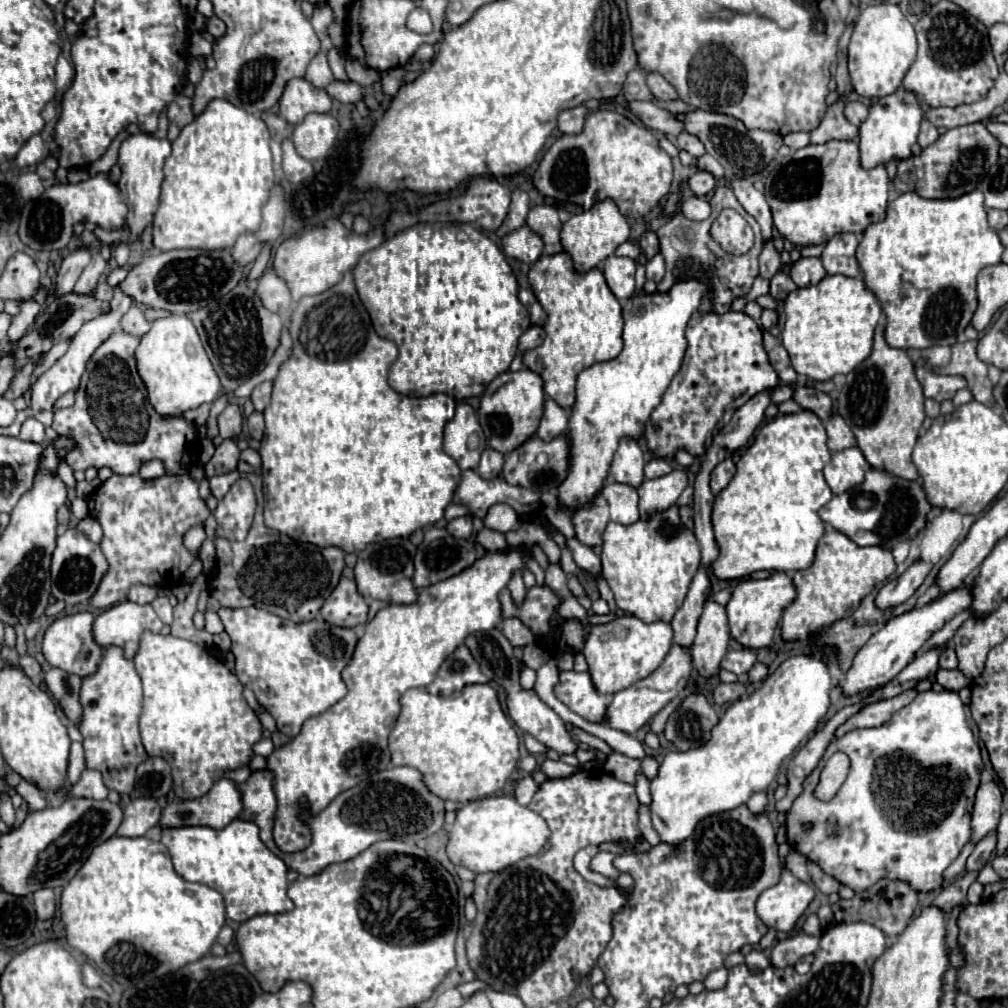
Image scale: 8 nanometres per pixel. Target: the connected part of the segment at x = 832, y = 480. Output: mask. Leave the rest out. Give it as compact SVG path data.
M850 447L832 455L832 461L824 467L824 479L834 495L840 495L864 481L868 461L858 447Z

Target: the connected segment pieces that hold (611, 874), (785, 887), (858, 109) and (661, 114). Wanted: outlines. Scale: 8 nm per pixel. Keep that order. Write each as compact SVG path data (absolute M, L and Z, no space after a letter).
M600 851L594 857L594 861L592 861L592 869L598 871L598 873L602 873L604 877L616 881L618 875L620 875L620 871L614 867L614 859L616 859L616 853L612 853L612 851Z
M788 869L782 873L782 881L766 889L756 901L756 913L768 929L792 931L796 921L808 909L814 899L814 887L796 879Z
M852 101L846 105L846 111L844 111L846 119L852 123L852 125L860 125L864 119L866 119L866 105L860 103L860 101Z
M630 101L630 111L640 117L640 121L654 131L662 131L666 135L678 135L684 131L680 119L674 113L658 107L652 101Z

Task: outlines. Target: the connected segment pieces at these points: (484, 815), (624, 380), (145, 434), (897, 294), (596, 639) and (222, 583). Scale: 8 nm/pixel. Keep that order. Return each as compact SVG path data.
M484 797L484 799L476 799L476 801L466 803L456 813L456 821L452 825L446 851L448 851L448 857L454 865L462 865L474 873L490 873L490 871L502 871L528 855L536 855L546 845L548 839L550 839L548 823L532 809L522 807L514 797Z
M706 281L676 283L668 293L634 295L622 307L624 315L624 349L616 359L600 361L586 367L576 381L576 403L568 421L570 469L558 485L558 505L566 513L574 513L588 503L604 487L612 457L620 439L640 439L654 407L662 401L666 387L680 369L686 337L684 329L692 313L698 309L702 295L708 293Z
M124 331L112 333L90 357L90 361L96 365L96 371L92 367L86 369L86 373L80 379L80 387L76 389L76 401L68 409L60 409L54 413L54 423L52 429L74 441L74 447L66 455L66 463L76 471L82 469L86 471L88 467L110 467L118 475L136 475L142 463L146 461L162 461L166 475L184 475L190 473L192 465L198 461L198 435L196 427L188 423L184 417L162 417L154 411L146 397L146 387L136 371L136 361L134 361L134 351L138 347L140 339L134 335L124 335Z
M976 189L970 193L964 193L956 199L924 199L914 191L902 193L898 195L894 201L888 203L886 209L886 219L872 223L866 231L864 237L860 241L860 247L856 251L856 257L860 259L860 269L864 273L864 283L870 291L874 291L882 303L884 315L886 315L886 341L890 347L898 347L898 349L926 349L932 345L952 345L956 343L956 335L962 333L966 329L966 325L970 323L974 311L976 311L976 277L978 273L988 267L988 265L996 265L1000 263L1000 257L1004 253L1004 247L1000 243L1000 237L994 229L990 229L988 221L986 221L986 209L984 209L984 195L982 191Z
M624 615L604 625L592 625L586 635L582 655L590 665L594 687L600 693L618 693L634 685L636 681L648 677L662 663L670 647L672 647L670 623L666 621L644 623L634 615Z
M248 475L248 479L254 483L258 495L254 523L244 543L214 539L218 551L218 575L212 583L212 597L216 597L222 607L230 609L254 605L294 623L312 621L340 581L344 551L338 547L322 549L312 543L296 543L290 537L268 529L262 519L262 479L258 475Z

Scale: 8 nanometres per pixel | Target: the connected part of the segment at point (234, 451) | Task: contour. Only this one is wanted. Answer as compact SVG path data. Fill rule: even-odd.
M224 439L216 447L216 453L212 455L212 459L206 463L206 467L204 467L206 475L214 477L214 475L224 475L224 473L234 471L236 465L238 465L238 457L240 457L240 451L236 447L236 441Z

